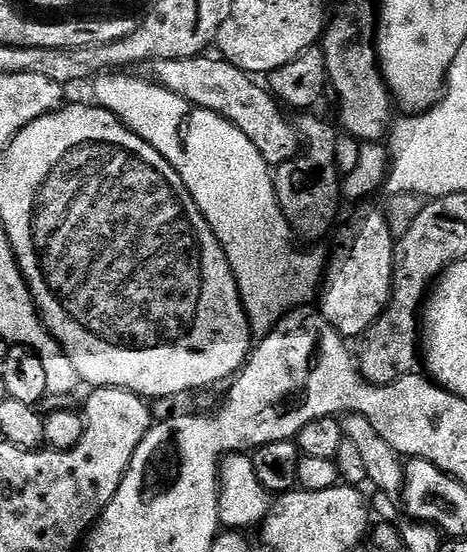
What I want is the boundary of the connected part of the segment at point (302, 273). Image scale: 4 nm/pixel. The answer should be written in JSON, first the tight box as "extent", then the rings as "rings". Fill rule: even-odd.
{"extent":[92,72,327,336],"rings":[[[106,72],[92,79],[96,105],[114,114],[128,130],[135,132],[135,136],[147,140],[147,144],[151,144],[151,148],[155,148],[155,152],[159,152],[159,156],[166,158],[175,172],[179,172],[187,192],[191,192],[195,200],[204,225],[211,227],[227,256],[245,306],[250,331],[257,336],[269,334],[286,314],[312,303],[309,301],[318,297],[327,269],[326,255],[321,255],[317,248],[297,251],[294,232],[277,203],[271,167],[265,163],[263,156],[259,156],[259,148],[255,148],[255,144],[251,144],[251,140],[247,140],[235,124],[223,120],[223,116],[215,112],[191,105],[183,100],[183,96],[175,96],[175,92],[148,77],[132,78],[129,74],[132,73]]]}

